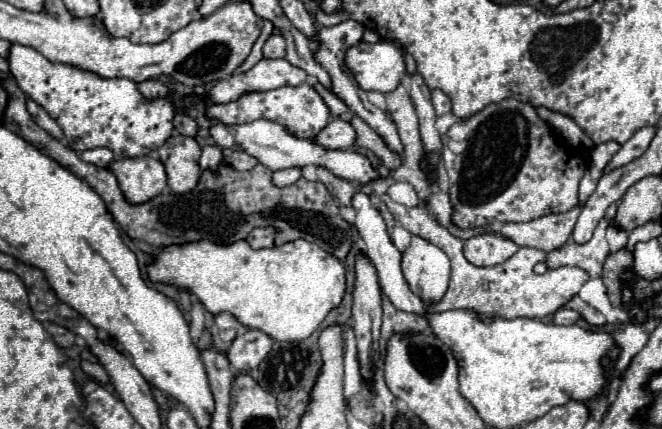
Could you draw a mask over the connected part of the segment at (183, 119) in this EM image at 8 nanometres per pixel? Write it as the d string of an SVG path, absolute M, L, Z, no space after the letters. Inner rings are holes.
M176 114L176 116L174 116L174 128L176 128L182 136L196 136L196 134L198 134L198 126L196 126L194 118L190 118L188 114Z

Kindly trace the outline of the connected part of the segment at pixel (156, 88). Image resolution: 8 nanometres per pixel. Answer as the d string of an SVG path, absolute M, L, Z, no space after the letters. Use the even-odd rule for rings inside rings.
M146 80L138 84L138 90L144 98L168 98L168 88L158 80Z

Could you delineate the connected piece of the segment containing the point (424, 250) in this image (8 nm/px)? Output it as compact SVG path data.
M412 236L410 246L402 252L402 272L410 290L424 302L438 302L450 278L448 256L428 240Z

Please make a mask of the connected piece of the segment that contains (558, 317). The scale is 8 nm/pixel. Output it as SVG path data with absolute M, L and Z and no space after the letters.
M560 308L556 314L554 314L554 318L552 318L552 324L558 324L558 326L568 326L568 324L574 324L576 320L580 318L580 314L578 312L574 312L574 310L568 310L568 308Z

